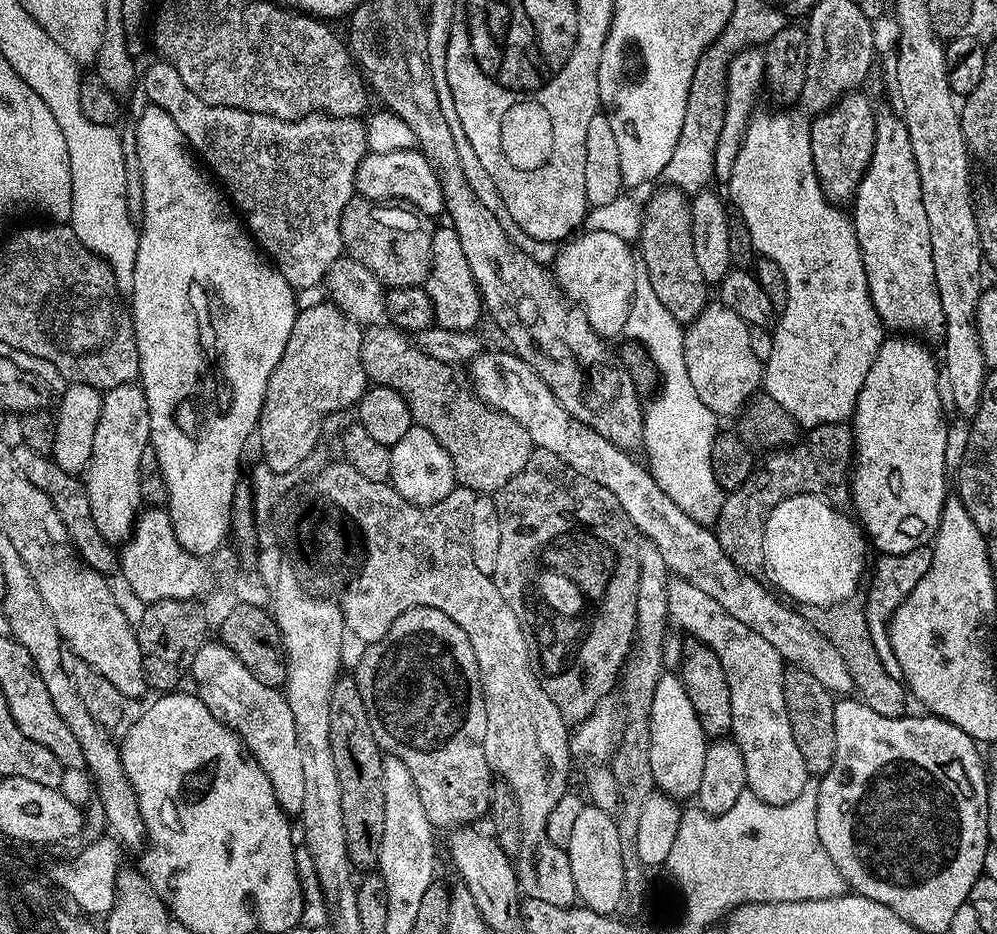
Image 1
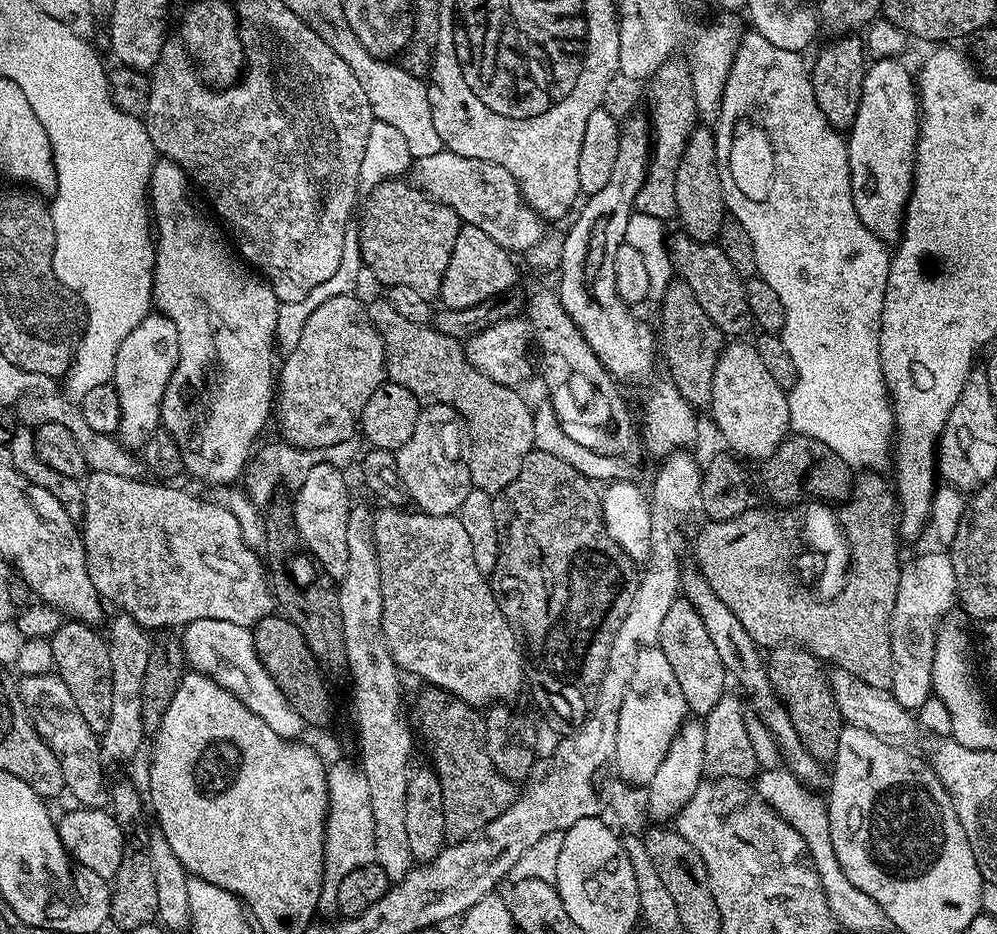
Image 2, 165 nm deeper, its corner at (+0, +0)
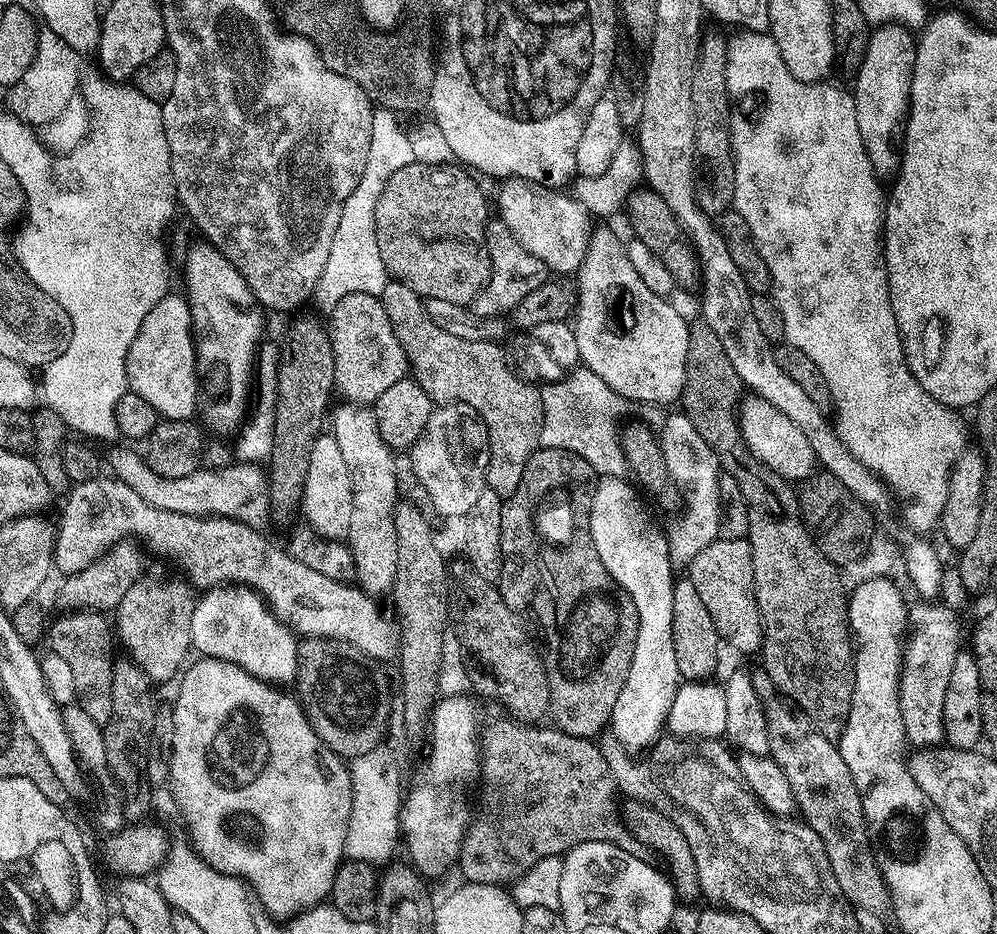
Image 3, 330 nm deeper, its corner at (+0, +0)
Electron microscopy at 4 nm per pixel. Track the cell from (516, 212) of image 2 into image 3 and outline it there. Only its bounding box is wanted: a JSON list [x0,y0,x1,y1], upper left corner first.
[494,174,594,273]

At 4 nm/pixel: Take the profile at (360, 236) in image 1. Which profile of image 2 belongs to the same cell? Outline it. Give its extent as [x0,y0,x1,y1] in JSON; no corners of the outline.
[360,178,462,301]

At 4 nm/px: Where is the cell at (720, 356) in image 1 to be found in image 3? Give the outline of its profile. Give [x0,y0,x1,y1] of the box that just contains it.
[738,394,818,482]

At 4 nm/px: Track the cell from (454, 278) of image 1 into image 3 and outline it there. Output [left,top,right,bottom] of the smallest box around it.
[470,218,550,318]

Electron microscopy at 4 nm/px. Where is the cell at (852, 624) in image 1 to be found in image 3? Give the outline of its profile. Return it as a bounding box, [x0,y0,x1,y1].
[686,538,764,653]

